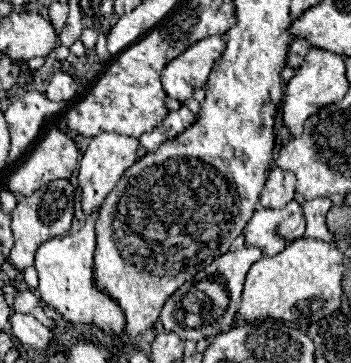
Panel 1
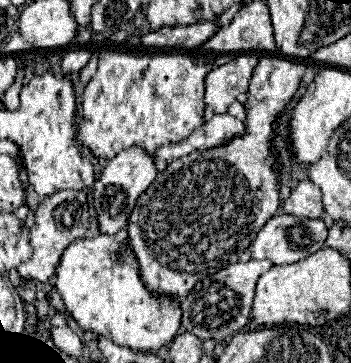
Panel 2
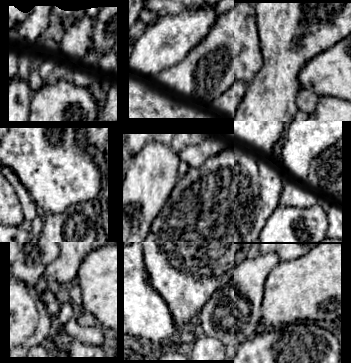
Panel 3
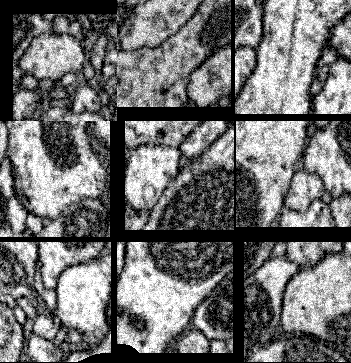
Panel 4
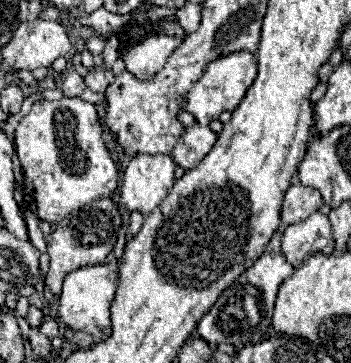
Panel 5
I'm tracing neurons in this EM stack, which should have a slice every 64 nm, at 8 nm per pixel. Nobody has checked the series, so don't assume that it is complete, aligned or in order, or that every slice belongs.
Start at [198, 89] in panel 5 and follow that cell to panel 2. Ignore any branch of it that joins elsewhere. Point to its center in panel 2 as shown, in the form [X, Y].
[225, 83]

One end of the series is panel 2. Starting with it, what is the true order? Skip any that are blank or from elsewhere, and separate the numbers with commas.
2, 3, 1, 4, 5

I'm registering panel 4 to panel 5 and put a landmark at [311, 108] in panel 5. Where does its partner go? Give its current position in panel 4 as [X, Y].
[311, 100]

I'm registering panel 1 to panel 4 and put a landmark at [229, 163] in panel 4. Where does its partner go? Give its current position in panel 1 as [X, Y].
[194, 155]

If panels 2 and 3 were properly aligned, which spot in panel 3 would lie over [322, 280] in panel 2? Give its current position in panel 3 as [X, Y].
[326, 273]

